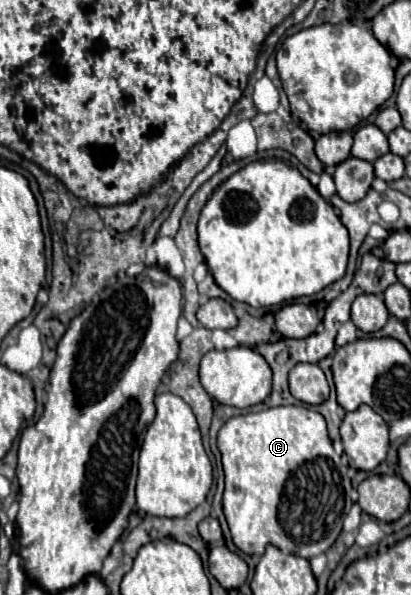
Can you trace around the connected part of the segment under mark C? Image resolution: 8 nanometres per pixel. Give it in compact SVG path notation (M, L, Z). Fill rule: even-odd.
M275 406L275 408L267 408L255 414L245 414L245 416L235 416L229 418L217 436L217 448L221 452L221 462L223 462L223 472L225 472L225 492L223 492L223 512L231 530L231 538L233 544L245 552L245 554L263 554L267 544L277 546L281 552L293 554L293 556L301 556L301 558L311 558L317 556L321 552L325 552L327 548L333 546L333 542L337 540L339 532L341 532L341 524L343 524L343 514L345 514L345 504L353 504L351 502L351 480L347 476L347 472L341 472L341 458L335 454L333 446L331 446L331 438L327 434L327 424L325 418L319 412L313 412L305 406Z

